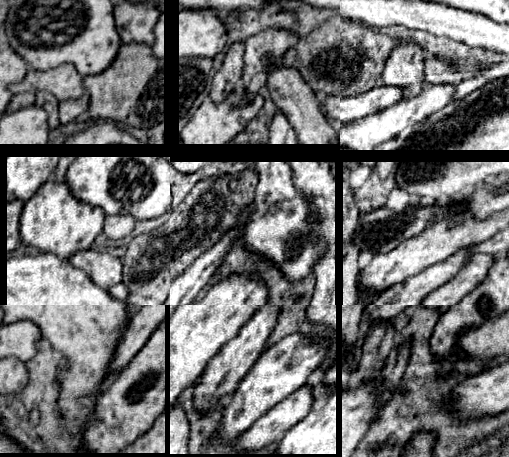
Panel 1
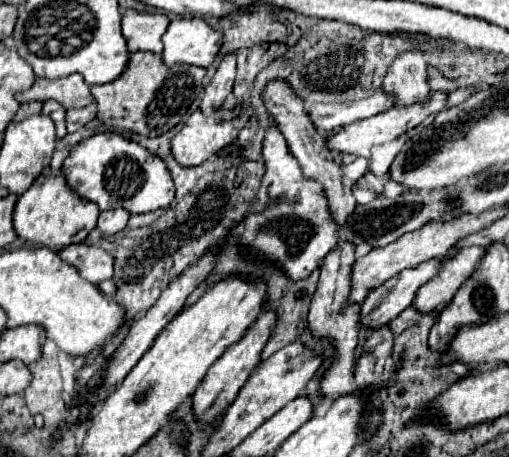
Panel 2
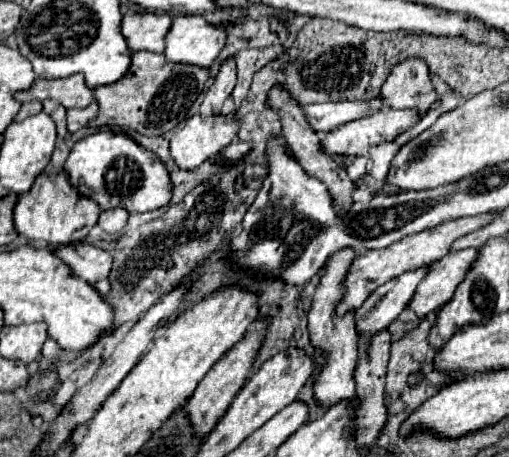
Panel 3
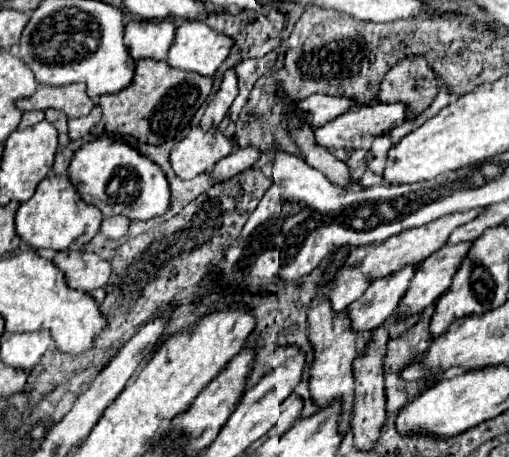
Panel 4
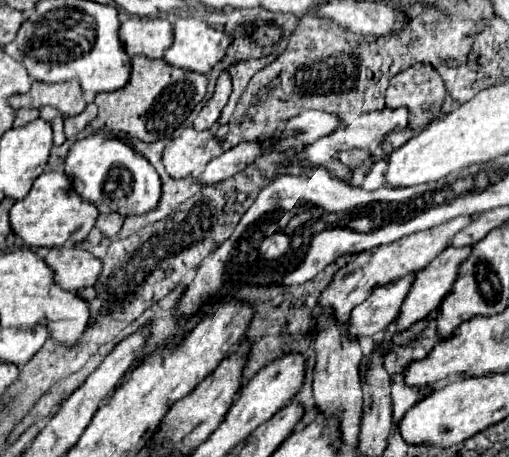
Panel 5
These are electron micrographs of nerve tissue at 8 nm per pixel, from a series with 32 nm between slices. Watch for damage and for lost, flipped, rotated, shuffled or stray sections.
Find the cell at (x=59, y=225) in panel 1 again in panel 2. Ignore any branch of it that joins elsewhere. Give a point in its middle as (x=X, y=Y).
(x=50, y=214)

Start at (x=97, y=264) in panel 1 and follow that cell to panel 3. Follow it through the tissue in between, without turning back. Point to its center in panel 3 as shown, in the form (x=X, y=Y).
(x=93, y=264)

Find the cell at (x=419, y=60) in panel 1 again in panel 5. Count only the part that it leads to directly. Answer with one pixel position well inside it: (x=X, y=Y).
(x=419, y=87)

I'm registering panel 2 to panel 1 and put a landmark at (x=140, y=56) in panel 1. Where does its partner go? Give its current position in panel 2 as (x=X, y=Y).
(x=146, y=65)

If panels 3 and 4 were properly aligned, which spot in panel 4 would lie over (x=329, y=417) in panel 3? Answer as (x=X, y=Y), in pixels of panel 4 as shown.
(x=328, y=408)

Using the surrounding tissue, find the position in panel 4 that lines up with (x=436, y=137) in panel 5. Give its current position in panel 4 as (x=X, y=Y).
(x=430, y=135)

